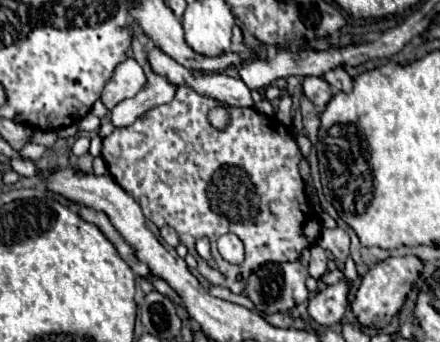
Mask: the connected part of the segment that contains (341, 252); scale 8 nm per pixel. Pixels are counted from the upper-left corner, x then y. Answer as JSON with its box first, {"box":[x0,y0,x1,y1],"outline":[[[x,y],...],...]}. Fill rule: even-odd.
{"box":[316,227,350,269],"outline":[[[336,227],[336,229],[322,229],[320,237],[316,239],[316,243],[322,249],[328,249],[334,255],[336,265],[340,269],[344,269],[344,259],[350,253],[350,237],[348,237],[346,231],[342,231],[340,227]]]}

